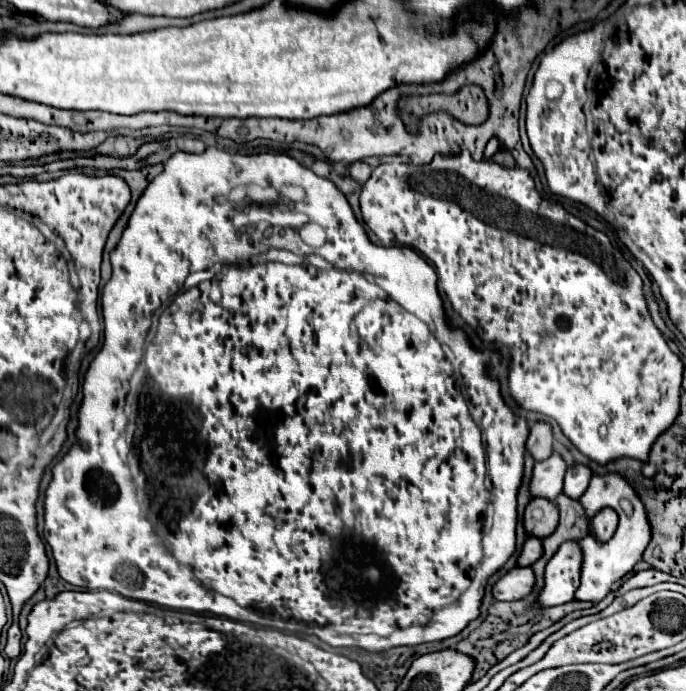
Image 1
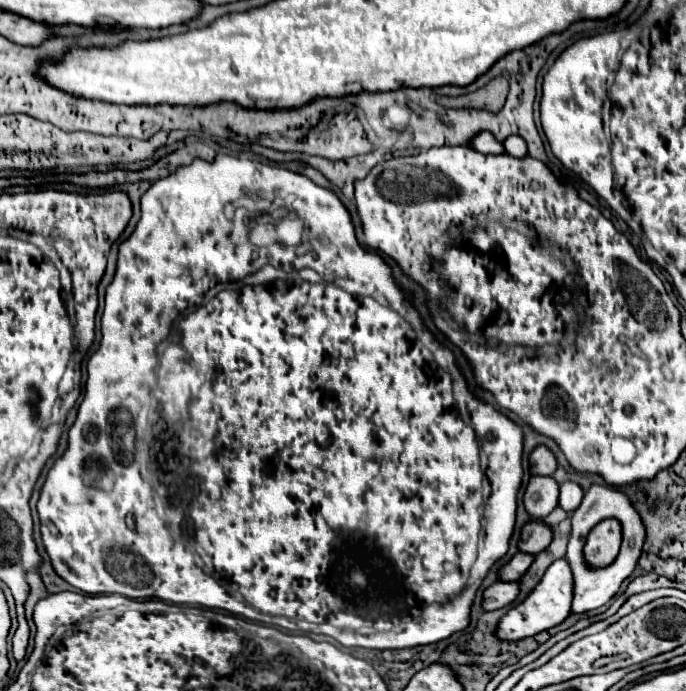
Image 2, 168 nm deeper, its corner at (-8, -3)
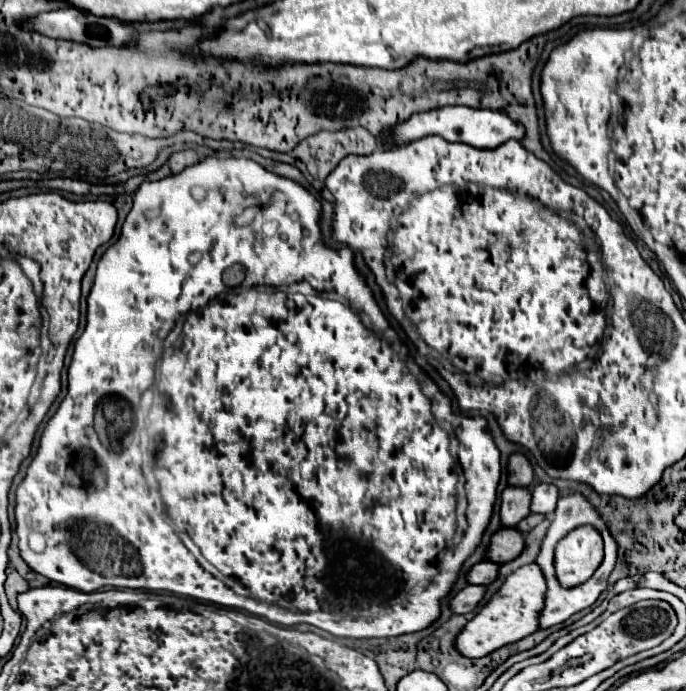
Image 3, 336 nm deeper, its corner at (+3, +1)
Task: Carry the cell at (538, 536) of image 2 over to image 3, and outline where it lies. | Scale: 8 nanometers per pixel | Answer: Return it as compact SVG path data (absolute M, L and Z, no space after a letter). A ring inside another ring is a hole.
M501 528L491 538L487 558L497 564L505 564L505 562L517 558L517 554L521 554L523 546L525 546L523 534L517 528Z

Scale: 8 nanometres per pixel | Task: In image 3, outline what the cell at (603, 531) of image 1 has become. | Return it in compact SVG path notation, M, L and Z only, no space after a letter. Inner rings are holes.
M593 526L571 530L555 548L555 570L563 586L577 586L593 576L603 558L603 538Z

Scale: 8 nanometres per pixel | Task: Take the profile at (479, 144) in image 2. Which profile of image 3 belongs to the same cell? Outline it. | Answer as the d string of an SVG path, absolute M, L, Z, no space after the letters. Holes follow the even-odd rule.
M447 106L447 108L437 108L421 114L413 114L407 122L395 128L397 134L393 136L395 144L405 144L413 142L431 134L437 134L445 138L447 142L463 142L475 148L497 148L499 144L505 144L507 140L523 138L523 128L517 126L511 118L507 118L503 112L493 112L493 110L473 110L467 106Z

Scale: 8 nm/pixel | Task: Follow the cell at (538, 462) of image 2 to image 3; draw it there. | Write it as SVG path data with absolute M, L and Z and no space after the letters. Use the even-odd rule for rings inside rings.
M517 452L509 458L509 484L511 486L531 486L533 466L525 454Z

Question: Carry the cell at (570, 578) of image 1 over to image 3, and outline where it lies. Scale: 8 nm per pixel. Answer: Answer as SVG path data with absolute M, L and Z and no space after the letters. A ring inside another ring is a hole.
M533 562L507 576L501 590L481 608L481 612L471 622L467 622L463 632L457 636L455 646L467 658L487 656L493 650L535 632L539 628L537 618L541 618L541 606L545 606L545 576Z

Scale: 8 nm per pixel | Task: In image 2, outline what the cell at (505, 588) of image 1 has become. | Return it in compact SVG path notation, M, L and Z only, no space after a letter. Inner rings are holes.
M494 582L482 594L482 610L498 610L512 604L518 596L516 582Z

